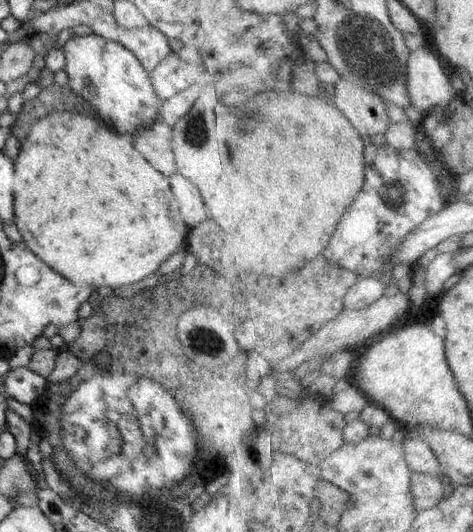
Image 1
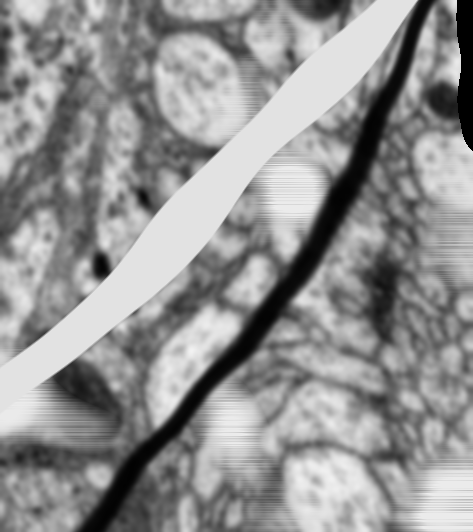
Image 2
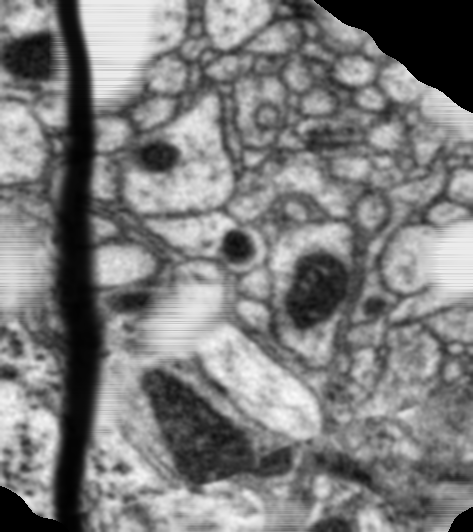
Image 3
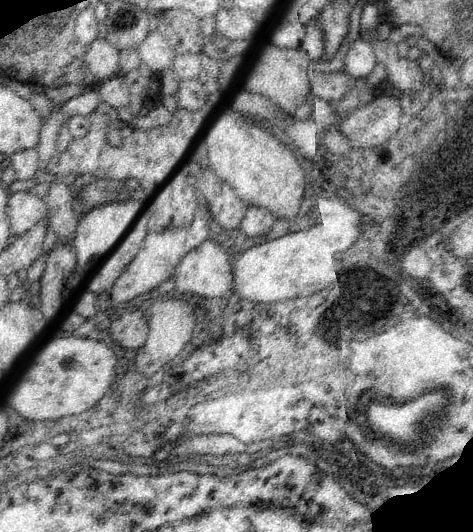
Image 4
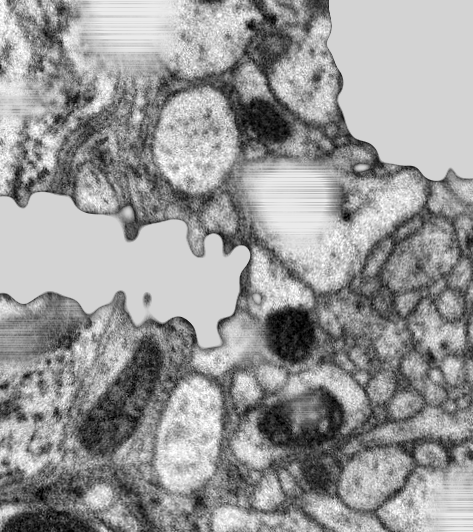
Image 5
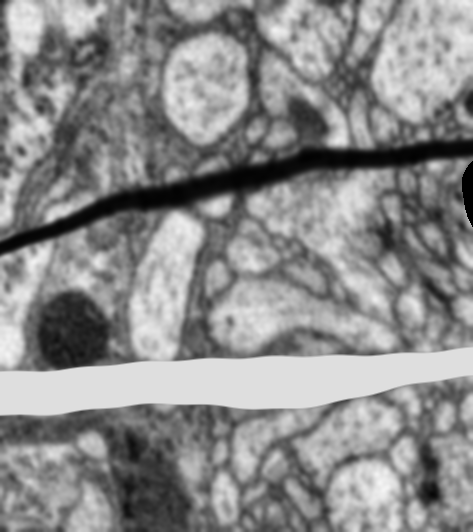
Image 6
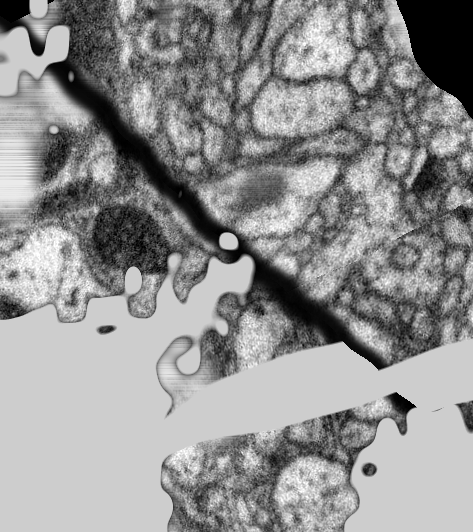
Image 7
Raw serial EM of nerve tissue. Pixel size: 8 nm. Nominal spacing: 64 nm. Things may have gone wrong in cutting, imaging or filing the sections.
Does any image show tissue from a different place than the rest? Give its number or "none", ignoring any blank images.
1

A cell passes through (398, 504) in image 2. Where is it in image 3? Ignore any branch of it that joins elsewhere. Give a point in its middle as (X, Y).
(443, 213)

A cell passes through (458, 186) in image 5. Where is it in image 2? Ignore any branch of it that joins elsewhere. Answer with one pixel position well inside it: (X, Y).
(461, 172)

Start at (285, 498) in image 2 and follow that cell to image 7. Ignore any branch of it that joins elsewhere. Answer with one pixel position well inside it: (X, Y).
(314, 46)

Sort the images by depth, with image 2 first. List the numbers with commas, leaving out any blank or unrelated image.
2, 6, 4, 7, 3, 5

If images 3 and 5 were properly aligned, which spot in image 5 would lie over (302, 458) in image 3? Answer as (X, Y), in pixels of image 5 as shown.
(117, 461)

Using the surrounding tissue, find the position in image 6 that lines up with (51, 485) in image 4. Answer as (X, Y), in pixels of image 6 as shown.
(95, 21)

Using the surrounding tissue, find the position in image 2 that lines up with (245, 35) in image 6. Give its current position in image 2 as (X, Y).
(231, 47)

